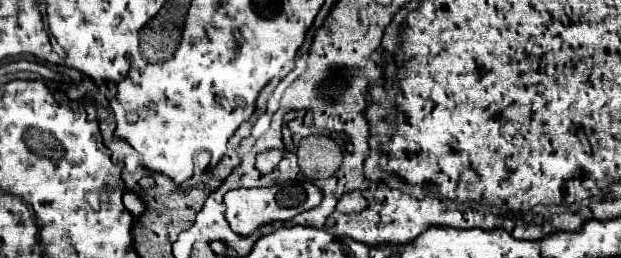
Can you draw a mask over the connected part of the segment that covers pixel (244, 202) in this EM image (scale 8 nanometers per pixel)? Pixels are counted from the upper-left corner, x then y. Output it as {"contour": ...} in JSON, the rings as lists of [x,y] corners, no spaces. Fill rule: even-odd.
{"contour":[[[310,181],[282,183],[282,185],[274,185],[274,187],[266,187],[266,189],[234,189],[234,191],[228,191],[224,197],[226,221],[230,223],[230,227],[236,235],[248,237],[258,227],[274,223],[274,221],[290,221],[298,213],[316,207],[320,201],[322,201],[320,189]]]}

